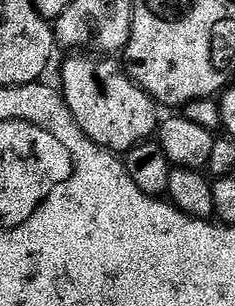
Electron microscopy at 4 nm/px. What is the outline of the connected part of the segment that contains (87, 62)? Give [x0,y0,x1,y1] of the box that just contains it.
[59,53,159,153]

